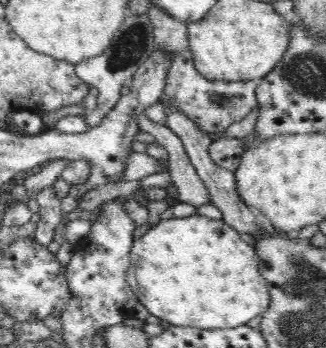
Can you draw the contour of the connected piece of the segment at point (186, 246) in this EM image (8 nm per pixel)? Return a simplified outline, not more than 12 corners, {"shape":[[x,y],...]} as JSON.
{"shape":[[223,219],[160,220],[125,277],[171,327],[247,325],[271,303]]}

